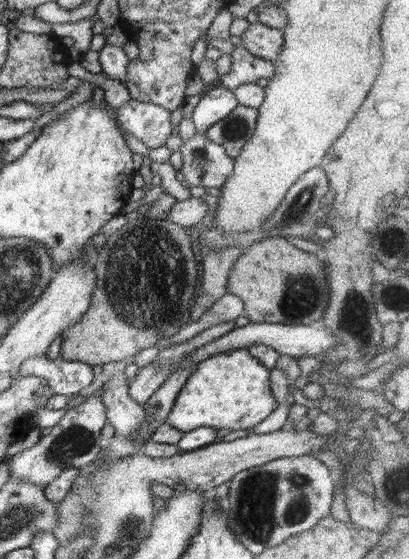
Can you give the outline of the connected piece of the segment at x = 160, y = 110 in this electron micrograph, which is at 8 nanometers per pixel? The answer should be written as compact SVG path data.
M133 100L126 102L116 109L118 124L131 136L135 136L147 146L147 148L159 148L165 145L165 140L171 136L173 125L171 124L171 111L157 105L146 104Z

